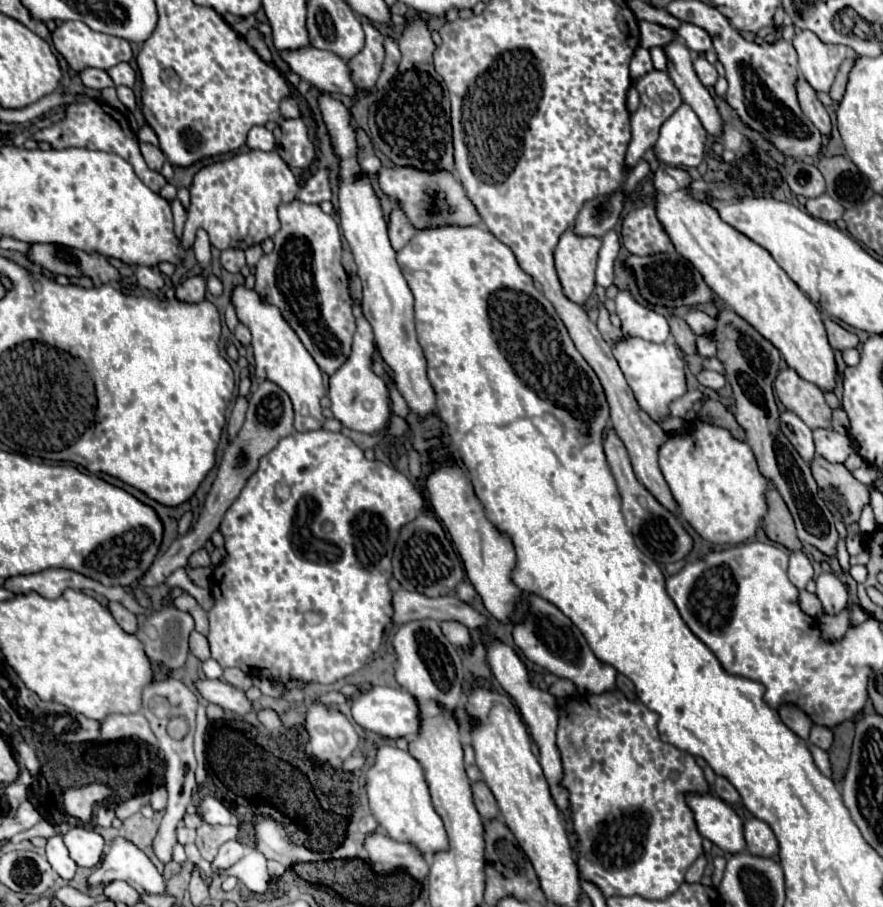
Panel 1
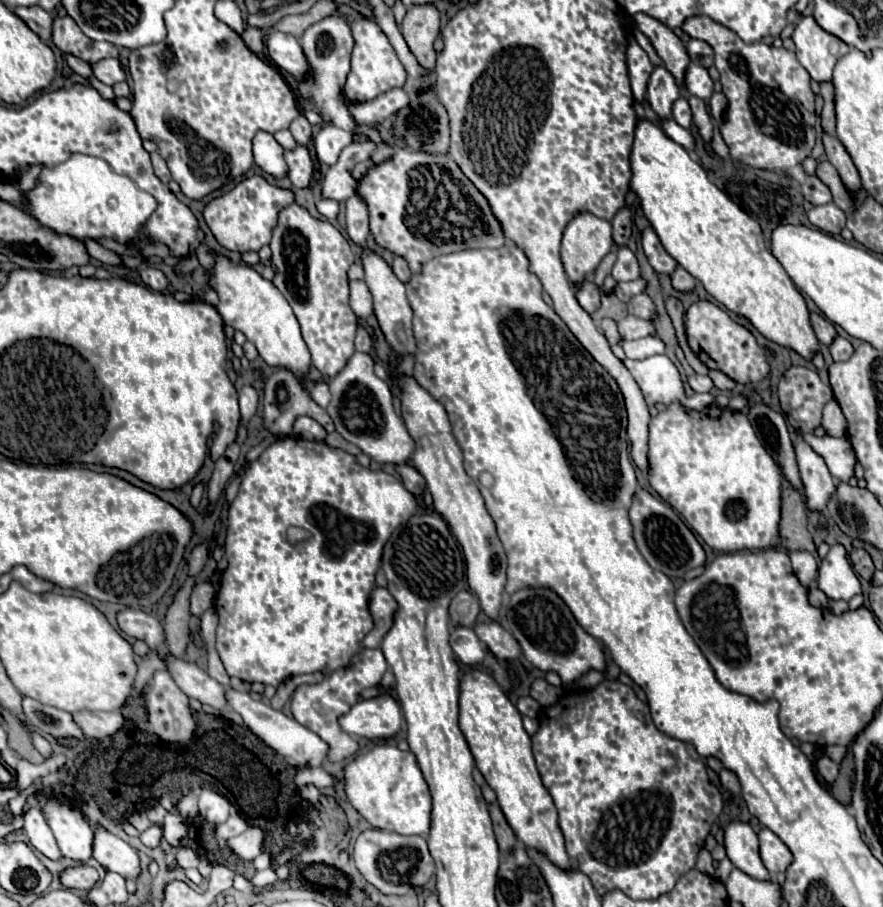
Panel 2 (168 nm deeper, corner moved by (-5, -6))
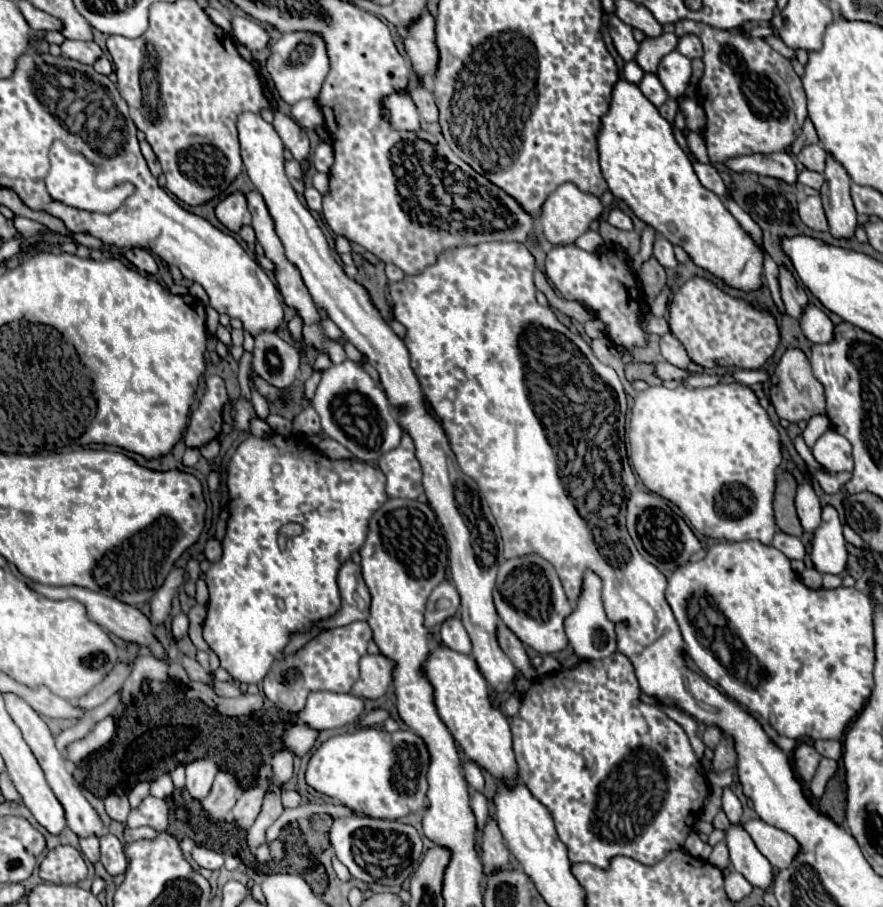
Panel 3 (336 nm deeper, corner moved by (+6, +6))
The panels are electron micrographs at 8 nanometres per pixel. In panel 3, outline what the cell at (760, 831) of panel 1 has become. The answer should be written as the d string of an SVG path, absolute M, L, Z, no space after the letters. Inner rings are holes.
M751 820L745 824L745 830L753 838L759 852L777 868L789 868L791 862L797 858L801 846L799 842L787 834L785 830L779 830L775 826L765 824L763 820Z

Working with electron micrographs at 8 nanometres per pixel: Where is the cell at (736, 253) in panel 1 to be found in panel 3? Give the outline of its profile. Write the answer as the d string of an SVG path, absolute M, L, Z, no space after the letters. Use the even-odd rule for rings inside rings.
M625 78L617 80L613 86L609 112L601 118L601 128L597 132L597 152L599 152L603 178L611 194L615 198L621 198L637 218L647 222L657 234L671 240L671 244L679 244L697 266L709 270L717 278L723 278L729 286L741 290L755 290L761 286L761 274L763 274L761 250L743 232L739 222L729 214L721 198L699 182L687 154L681 150L681 146L673 136L671 124L667 124L667 120L659 114L657 106L653 106L641 94L637 84Z

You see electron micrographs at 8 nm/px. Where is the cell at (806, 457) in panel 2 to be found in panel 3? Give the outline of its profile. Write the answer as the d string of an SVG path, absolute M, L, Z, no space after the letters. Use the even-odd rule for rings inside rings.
M809 478L797 488L795 506L797 506L797 514L799 514L803 530L815 532L821 524L821 504L819 504L819 498L815 496L815 492L813 492Z

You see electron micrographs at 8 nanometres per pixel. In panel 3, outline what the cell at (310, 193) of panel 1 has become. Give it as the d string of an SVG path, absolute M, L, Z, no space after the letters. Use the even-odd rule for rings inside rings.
M391 94L385 98L385 108L391 112L389 122L399 130L421 130L419 112L407 94Z

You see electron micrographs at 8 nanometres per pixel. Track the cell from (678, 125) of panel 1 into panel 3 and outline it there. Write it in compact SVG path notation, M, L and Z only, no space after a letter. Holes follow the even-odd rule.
M631 60L631 62L627 62L625 64L625 68L623 68L623 76L627 78L627 80L631 80L633 84L639 84L641 82L641 78L643 78L643 68L639 68L639 64L635 62L635 60Z

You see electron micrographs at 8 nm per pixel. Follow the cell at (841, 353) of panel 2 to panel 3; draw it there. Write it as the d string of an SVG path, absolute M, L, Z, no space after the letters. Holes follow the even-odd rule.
M807 304L803 308L799 324L801 324L803 334L815 344L825 344L825 342L831 342L833 338L833 322L821 308L813 304Z

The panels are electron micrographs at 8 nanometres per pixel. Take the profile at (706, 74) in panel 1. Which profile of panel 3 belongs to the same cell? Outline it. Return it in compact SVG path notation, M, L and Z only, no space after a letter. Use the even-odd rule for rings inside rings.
M673 50L659 62L657 76L671 98L681 96L687 88L687 82L691 78L691 60L685 58L681 52Z

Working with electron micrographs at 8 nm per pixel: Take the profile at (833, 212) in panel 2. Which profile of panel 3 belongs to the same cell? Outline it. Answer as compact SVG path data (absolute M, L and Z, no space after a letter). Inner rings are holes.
M807 196L805 200L801 200L799 202L799 216L801 216L803 224L815 232L827 232L829 230L829 224L827 224L819 196Z

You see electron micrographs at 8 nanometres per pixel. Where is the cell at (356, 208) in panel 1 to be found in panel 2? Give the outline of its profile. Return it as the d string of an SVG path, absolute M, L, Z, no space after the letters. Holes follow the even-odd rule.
M368 248L362 250L362 264L364 264L364 274L366 274L364 282L374 298L374 314L376 314L378 326L380 326L386 342L390 344L390 348L394 350L396 356L414 354L416 352L416 340L414 340L414 332L412 332L414 310L406 298L406 286L398 280L392 266L382 256L378 256L374 250L368 250Z

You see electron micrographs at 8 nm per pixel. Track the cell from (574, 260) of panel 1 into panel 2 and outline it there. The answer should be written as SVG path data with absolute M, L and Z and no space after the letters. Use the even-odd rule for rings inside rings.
M582 212L566 226L564 236L562 236L562 252L560 254L562 254L562 264L566 270L566 276L572 282L576 292L580 290L582 282L586 282L596 272L598 264L610 252L610 248L612 248L612 226L610 226L610 222L596 218L594 214Z

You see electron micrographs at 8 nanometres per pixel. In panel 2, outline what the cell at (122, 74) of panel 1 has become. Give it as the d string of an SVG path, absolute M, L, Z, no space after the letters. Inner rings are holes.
M106 58L106 60L100 60L98 64L92 64L92 70L94 70L94 76L104 82L104 84L118 84L118 82L124 82L126 80L126 72L120 64L118 58Z

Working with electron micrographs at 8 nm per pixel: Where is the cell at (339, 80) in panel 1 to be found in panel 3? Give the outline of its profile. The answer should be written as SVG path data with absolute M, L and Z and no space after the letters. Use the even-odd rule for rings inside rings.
M233 16L231 18L231 40L235 44L243 44L251 52L267 48L267 32L263 32L261 24L257 20L251 20L249 16Z

